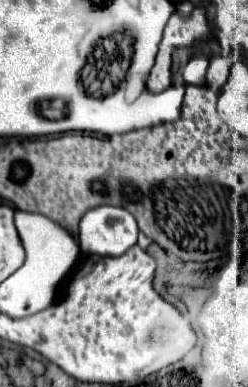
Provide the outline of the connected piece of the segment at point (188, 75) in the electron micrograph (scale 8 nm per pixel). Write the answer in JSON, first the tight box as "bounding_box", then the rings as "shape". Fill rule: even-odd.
{"bounding_box":[181,57,209,85],"shape":[[[193,57],[189,63],[181,69],[181,79],[185,85],[203,85],[209,61],[205,57]]]}

